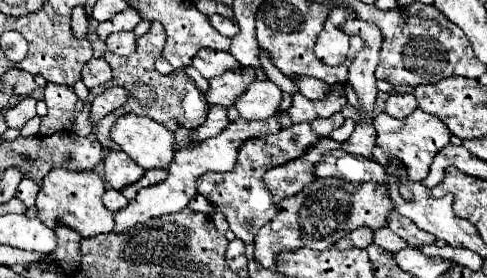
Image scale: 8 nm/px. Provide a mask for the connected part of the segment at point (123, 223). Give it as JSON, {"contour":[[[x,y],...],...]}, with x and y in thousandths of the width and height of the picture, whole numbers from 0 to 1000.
{"contour":[[[565,406],[561,421],[552,421],[548,435],[474,435],[446,493],[433,493],[425,507],[413,507],[405,522],[380,529],[380,536],[363,536],[359,565],[347,594],[347,629],[339,651],[298,673],[285,687],[285,701],[265,723],[265,737],[257,752],[248,752],[244,766],[236,766],[236,838],[253,838],[261,824],[269,824],[281,802],[294,802],[302,788],[339,773],[339,766],[363,766],[372,752],[380,752],[388,737],[388,723],[405,701],[405,644],[429,615],[446,615],[446,622],[462,622],[474,615],[483,579],[487,579],[487,543],[491,529],[507,507],[507,500],[524,500],[524,493],[544,493],[552,478],[573,478],[577,450],[573,450],[573,406]]]}

